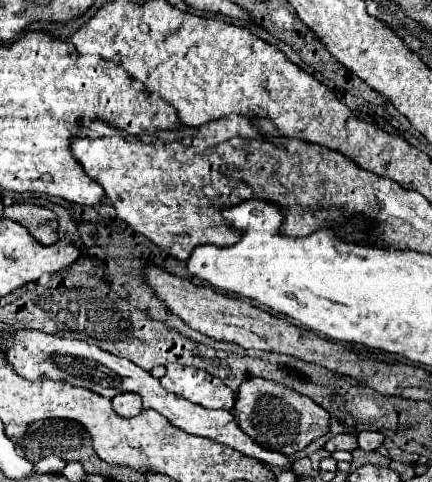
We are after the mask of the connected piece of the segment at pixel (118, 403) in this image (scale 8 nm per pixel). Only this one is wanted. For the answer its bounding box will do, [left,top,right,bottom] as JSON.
[112,393,142,417]

